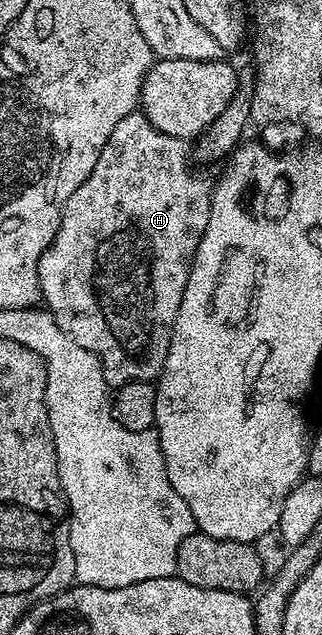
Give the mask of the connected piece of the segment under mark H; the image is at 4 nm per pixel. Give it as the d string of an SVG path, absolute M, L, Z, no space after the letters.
M136 109L130 115L121 117L117 125L113 125L113 133L109 133L109 141L105 141L105 149L101 149L101 157L97 157L97 165L93 165L93 173L65 201L61 221L53 241L41 253L39 262L39 290L46 310L54 315L57 325L77 345L99 358L105 381L112 388L118 389L125 383L154 380L163 374L165 357L169 349L169 341L173 333L173 325L177 321L177 309L181 309L181 297L185 293L185 285L189 281L191 262L195 260L195 248L201 245L201 237L205 233L205 225L209 225L209 209L211 208L211 192L213 184L203 175L194 175L187 162L192 162L193 155L188 144L177 137L169 137L169 133L161 133L161 129L153 129L153 125L143 116L142 110Z

